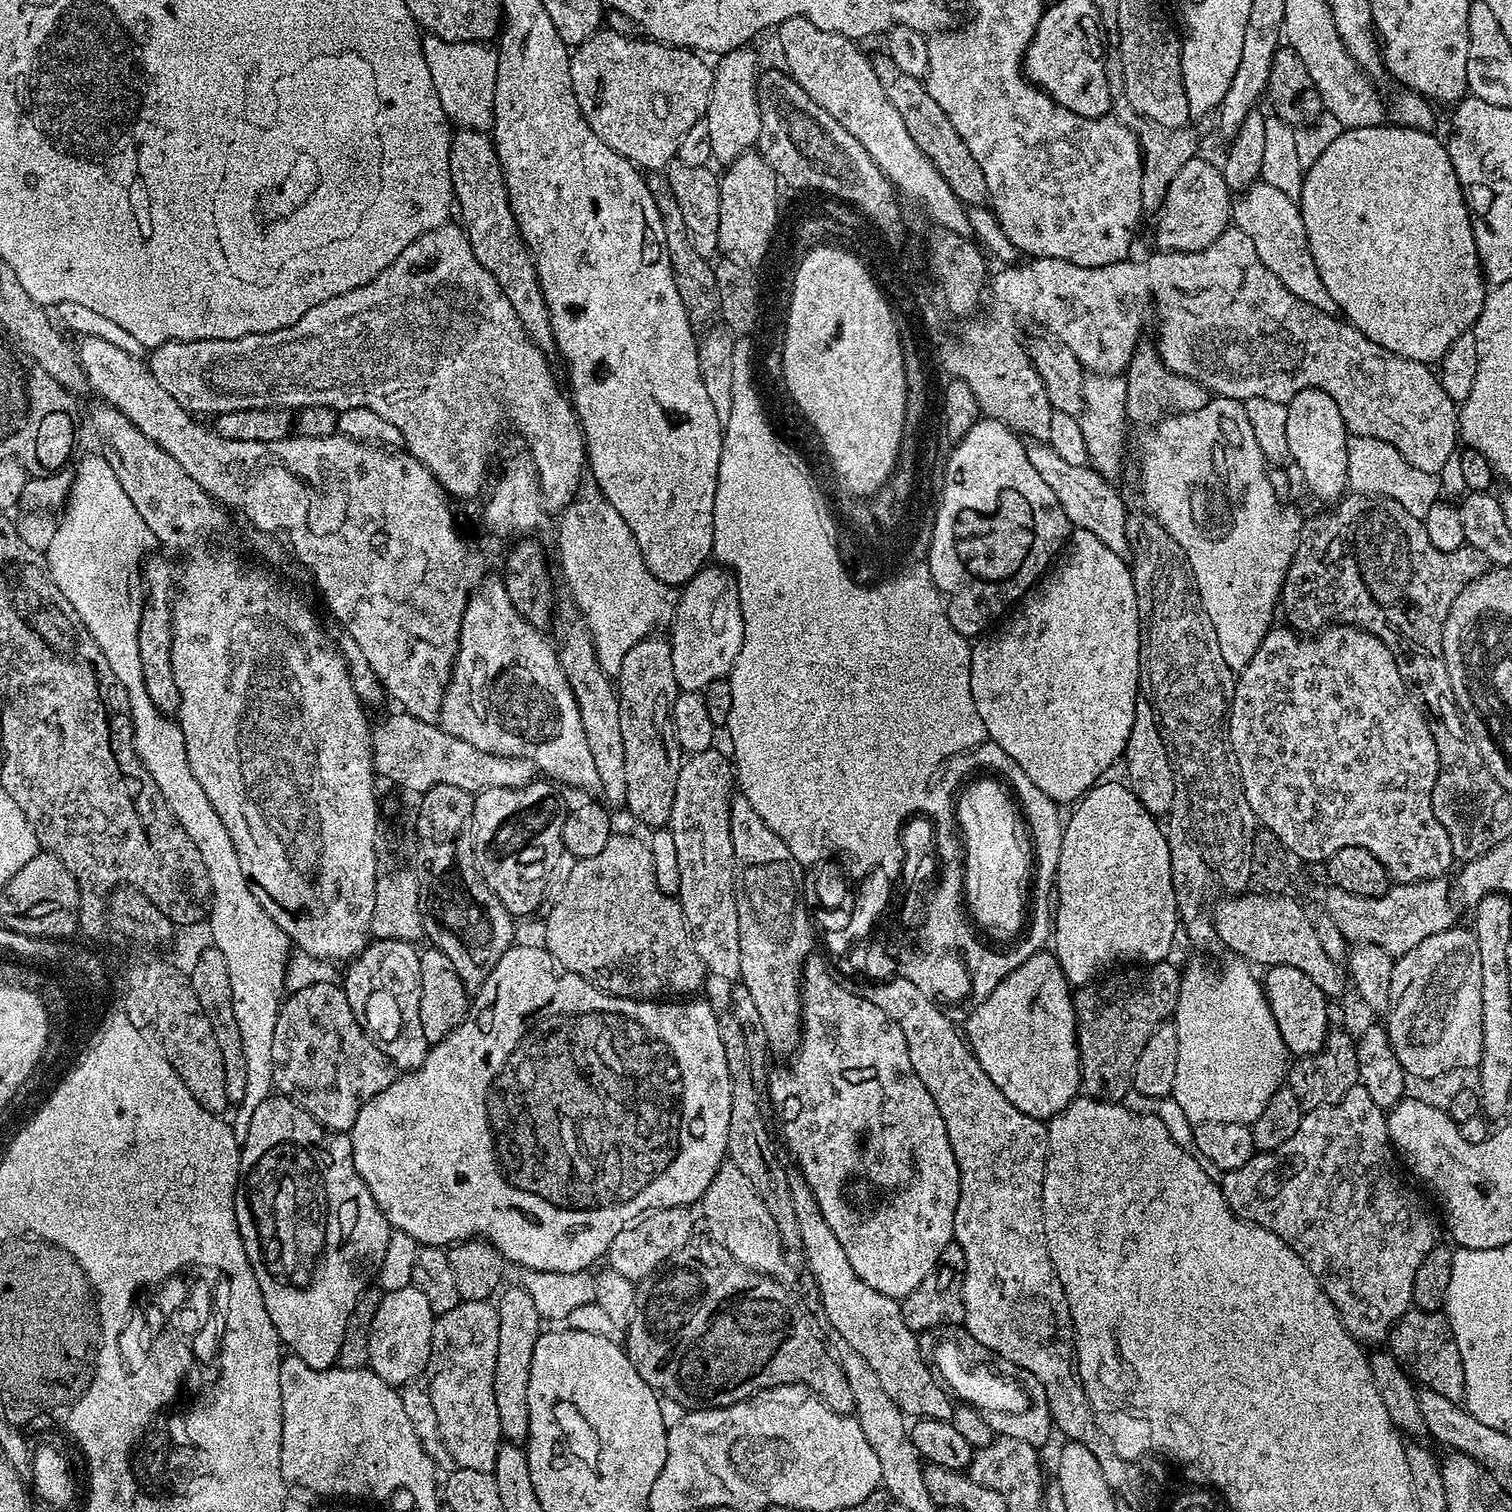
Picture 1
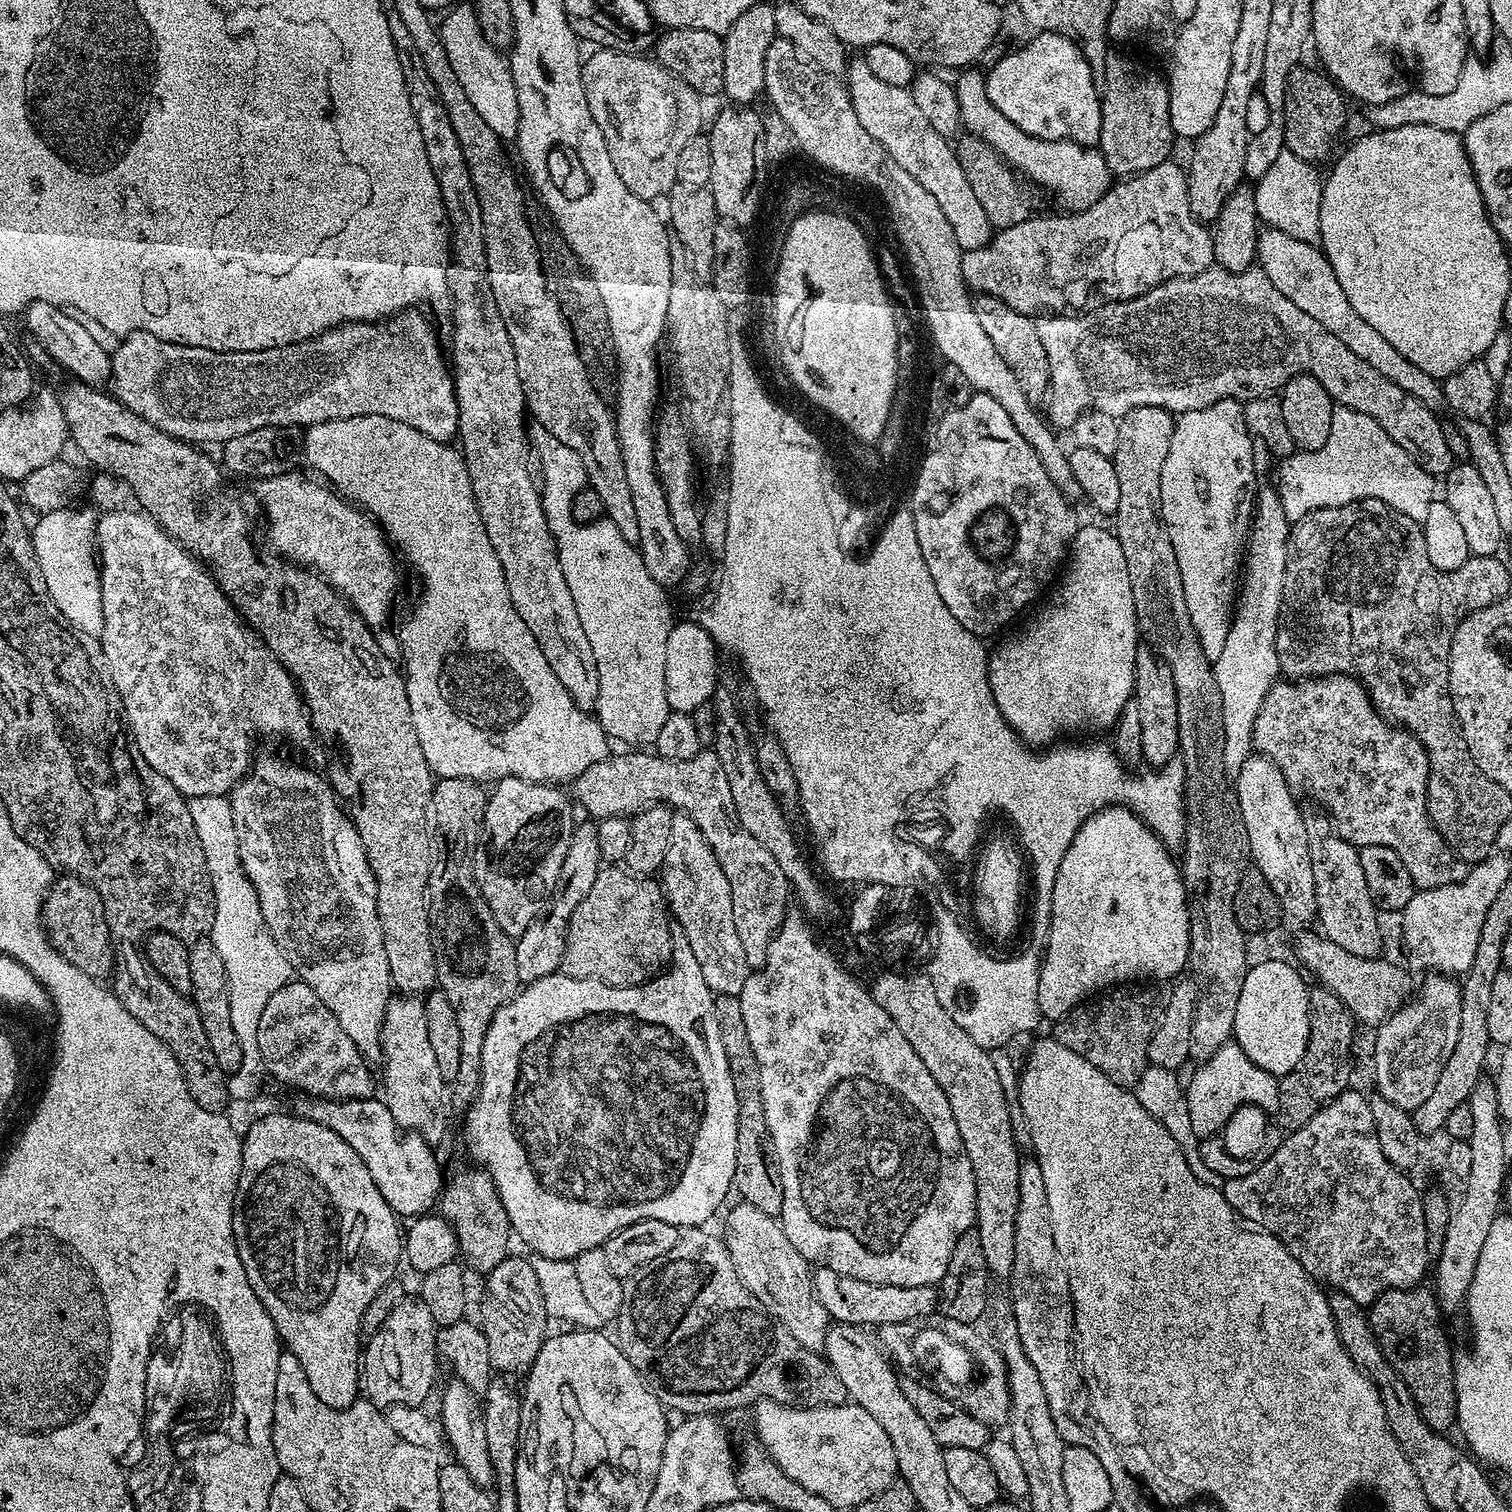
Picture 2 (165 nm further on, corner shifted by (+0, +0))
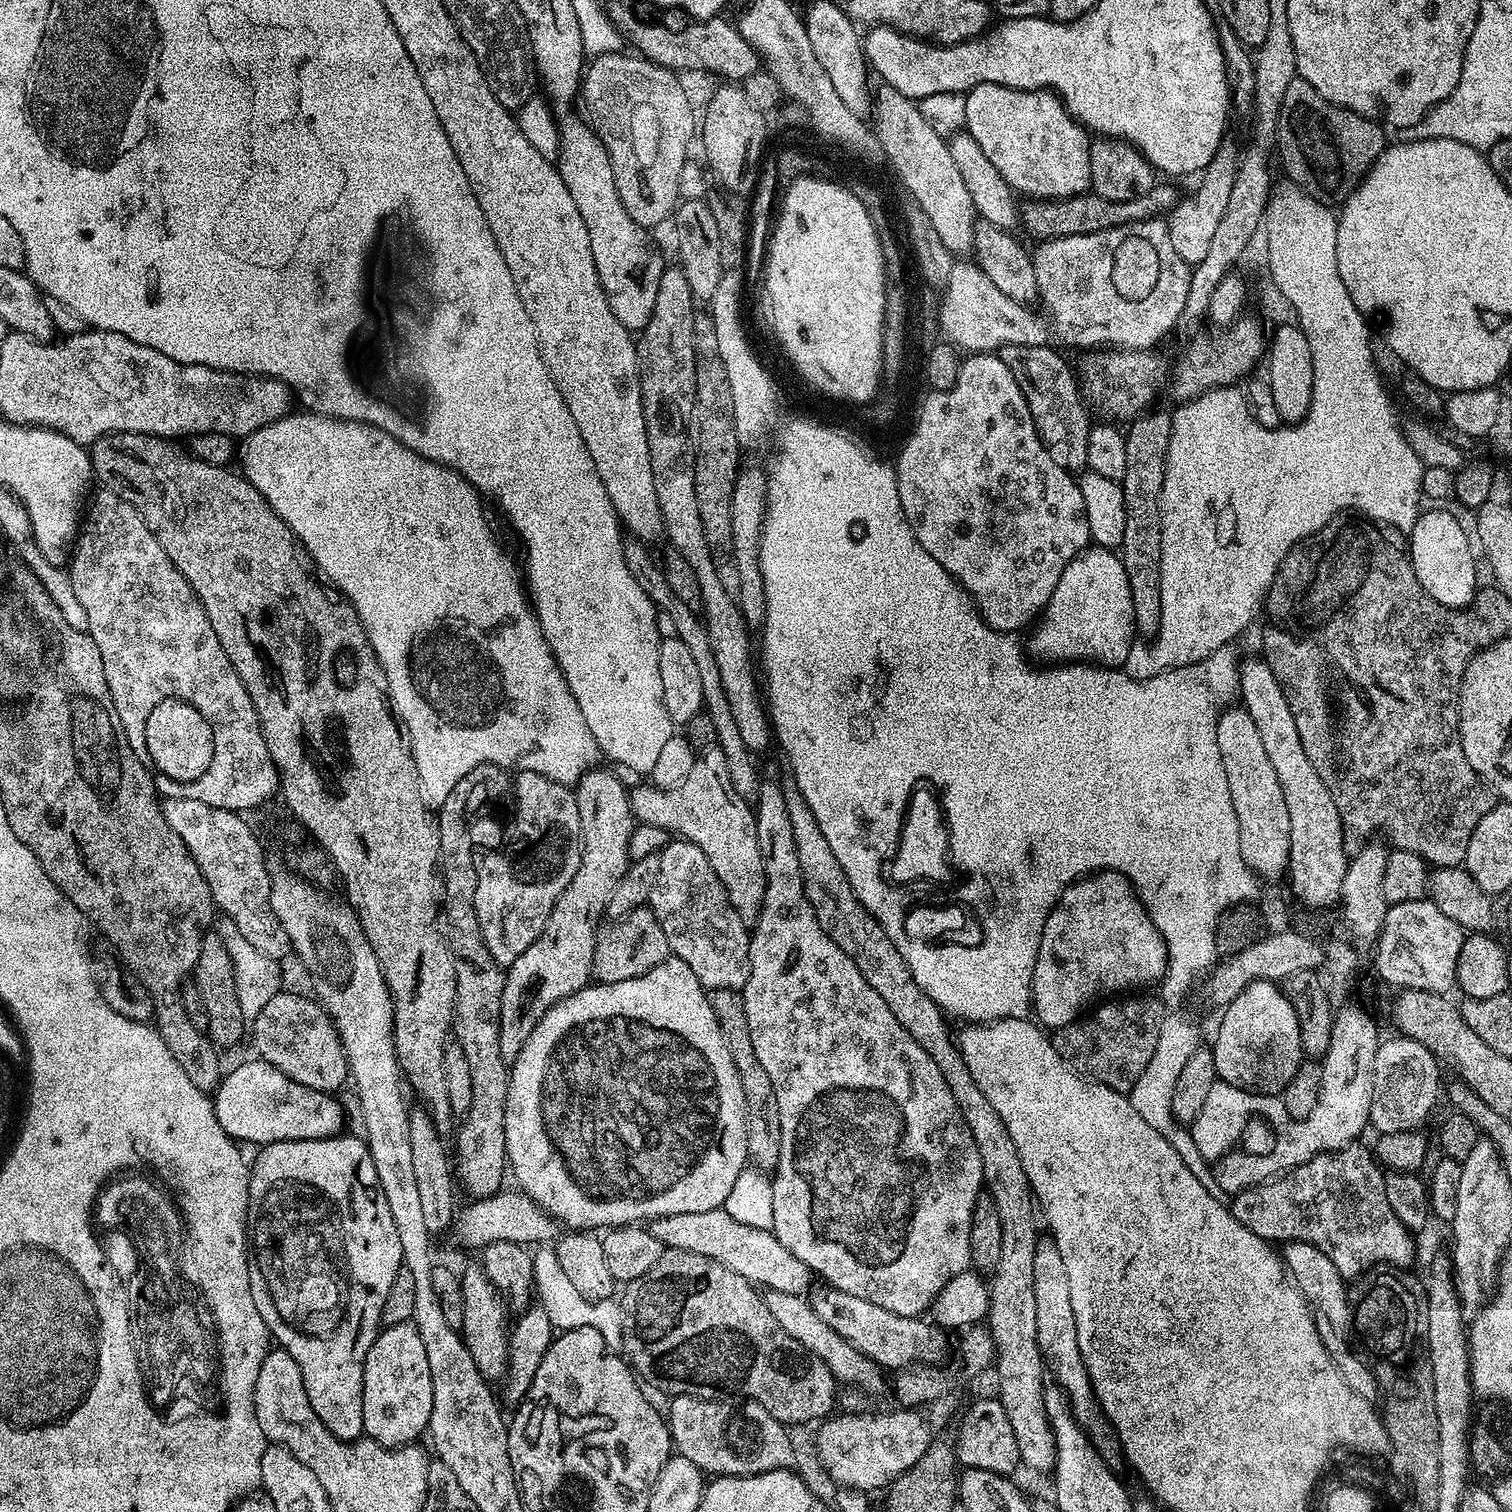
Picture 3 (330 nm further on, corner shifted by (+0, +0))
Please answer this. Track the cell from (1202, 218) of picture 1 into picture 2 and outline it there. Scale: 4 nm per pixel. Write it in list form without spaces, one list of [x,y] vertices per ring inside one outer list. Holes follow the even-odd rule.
[[[1165,162],[1154,166],[1145,172],[1139,172],[1136,176],[1129,176],[1121,179],[1119,182],[1113,183],[1108,189],[1106,195],[1098,198],[1098,202],[1094,202],[1094,206],[1090,206],[1084,212],[1068,212],[1060,214],[1064,216],[1040,216],[1033,214],[1026,222],[1018,222],[1018,226],[1010,226],[1009,228],[1001,228],[988,241],[986,246],[982,246],[978,250],[970,250],[962,255],[962,274],[964,282],[968,285],[973,293],[993,296],[998,298],[1015,310],[1015,312],[1026,312],[1036,314],[1039,308],[1048,308],[1044,310],[1060,310],[1063,304],[1069,304],[1069,309],[1080,310],[1089,303],[1092,292],[1097,292],[1100,298],[1113,300],[1132,300],[1136,296],[1141,296],[1149,288],[1166,283],[1167,280],[1176,280],[1179,276],[1193,276],[1199,272],[1204,272],[1207,268],[1213,267],[1212,258],[1212,234],[1211,231],[1200,221],[1194,218],[1194,214],[1190,210],[1190,198],[1188,197],[1188,178],[1183,167],[1180,168],[1173,162]]]

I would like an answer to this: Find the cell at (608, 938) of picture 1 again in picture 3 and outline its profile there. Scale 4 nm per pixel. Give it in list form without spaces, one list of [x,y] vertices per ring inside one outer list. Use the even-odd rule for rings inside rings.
[[[651,907],[635,908],[620,920],[605,923],[596,933],[592,975],[601,984],[637,980],[642,974],[654,970],[663,960],[669,959],[666,934],[652,913]],[[605,927],[605,928],[604,928]]]

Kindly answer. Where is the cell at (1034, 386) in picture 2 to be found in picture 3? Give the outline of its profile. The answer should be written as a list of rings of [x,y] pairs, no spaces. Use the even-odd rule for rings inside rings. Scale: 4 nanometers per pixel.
[[[1011,344],[999,349],[998,355],[1002,362],[1006,362],[1006,366],[1010,366],[1010,374],[1014,374],[1014,382],[1018,382],[1026,398],[1026,406],[1030,406],[1036,433],[1048,447],[1050,458],[1054,458],[1058,466],[1076,474],[1086,465],[1086,442],[1090,442],[1093,421],[1088,420],[1089,405],[1082,395],[1074,368],[1048,347],[1027,348]]]

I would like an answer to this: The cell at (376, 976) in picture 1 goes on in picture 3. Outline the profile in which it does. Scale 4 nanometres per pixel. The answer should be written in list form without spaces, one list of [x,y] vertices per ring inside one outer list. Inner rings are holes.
[[[413,1107],[408,1114],[410,1122],[410,1151],[414,1162],[414,1179],[418,1186],[420,1209],[422,1219],[426,1225],[429,1236],[439,1237],[439,1232],[447,1233],[454,1223],[458,1212],[456,1196],[452,1193],[454,1188],[454,1170],[448,1155],[444,1154],[444,1146],[440,1142],[441,1135],[436,1131],[432,1117],[423,1107]]]

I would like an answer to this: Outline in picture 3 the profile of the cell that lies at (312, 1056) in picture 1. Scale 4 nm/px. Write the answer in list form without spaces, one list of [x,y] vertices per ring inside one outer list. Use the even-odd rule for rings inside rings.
[[[288,990],[274,994],[274,998],[266,1002],[262,1014],[251,1021],[250,1040],[252,1036],[256,1043],[255,1055],[282,1070],[286,1078],[302,1082],[302,1086],[310,1086],[310,1090],[336,1094],[344,1083],[349,1083],[348,1059],[332,1017],[309,996],[299,996]]]

